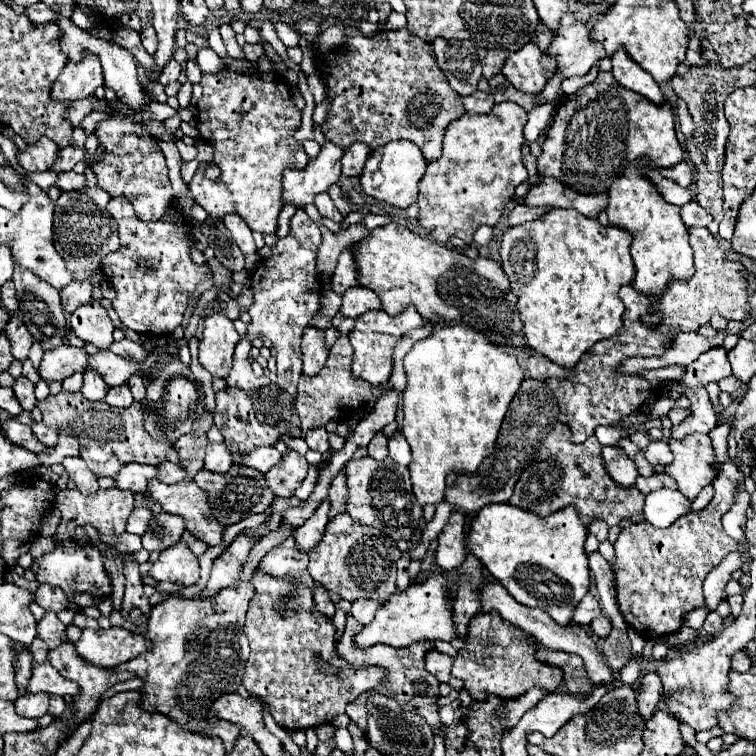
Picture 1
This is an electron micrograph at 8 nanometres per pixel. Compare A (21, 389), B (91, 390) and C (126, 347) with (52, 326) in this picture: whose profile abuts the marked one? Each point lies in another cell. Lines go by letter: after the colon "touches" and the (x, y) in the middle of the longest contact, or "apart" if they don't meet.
A: apart
B: apart
C: apart

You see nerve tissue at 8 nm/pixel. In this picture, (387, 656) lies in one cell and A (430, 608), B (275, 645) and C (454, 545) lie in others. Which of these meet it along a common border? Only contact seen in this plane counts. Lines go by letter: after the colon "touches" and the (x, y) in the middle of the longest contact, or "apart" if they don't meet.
A: touches (386, 643)
B: touches (362, 663)
C: apart

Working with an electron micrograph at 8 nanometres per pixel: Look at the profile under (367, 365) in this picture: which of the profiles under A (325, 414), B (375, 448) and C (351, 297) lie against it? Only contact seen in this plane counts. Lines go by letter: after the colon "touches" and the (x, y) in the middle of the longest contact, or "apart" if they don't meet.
A: touches (351, 365)
B: apart
C: touches (367, 311)

